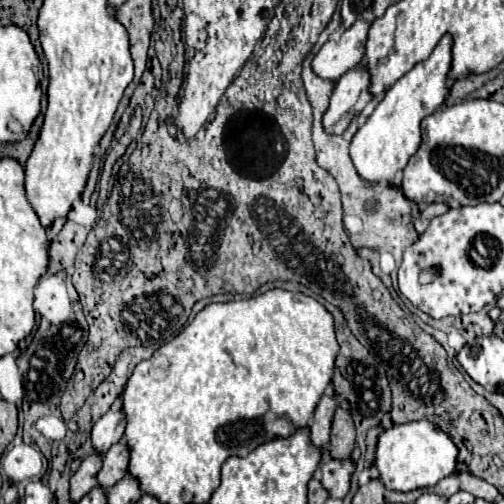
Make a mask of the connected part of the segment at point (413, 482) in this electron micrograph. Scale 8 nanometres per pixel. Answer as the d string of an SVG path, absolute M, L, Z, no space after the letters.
M408 422L394 424L394 428L384 430L376 448L376 468L380 470L380 480L388 490L410 492L416 488L432 488L442 478L450 476L456 468L458 448L456 444L432 422Z

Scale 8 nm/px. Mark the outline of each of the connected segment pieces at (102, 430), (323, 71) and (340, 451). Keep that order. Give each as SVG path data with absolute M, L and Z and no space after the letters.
M122 408L108 410L92 428L92 444L94 450L104 454L114 442L120 442L126 428L126 416Z
M356 20L342 32L338 42L328 40L312 60L314 72L326 80L338 80L352 66L358 66L366 52L368 28L368 20Z
M340 402L336 408L334 420L332 420L332 430L330 430L330 454L336 460L344 460L352 454L356 446L356 428L354 420L350 414L348 402Z

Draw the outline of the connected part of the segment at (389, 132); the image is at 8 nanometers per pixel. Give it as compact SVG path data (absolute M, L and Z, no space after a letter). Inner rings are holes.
M444 36L428 60L418 62L408 74L386 88L372 116L358 128L350 142L350 158L358 174L370 184L394 184L400 178L408 158L416 154L422 142L420 122L436 112L448 96L448 72L452 66L452 36Z

